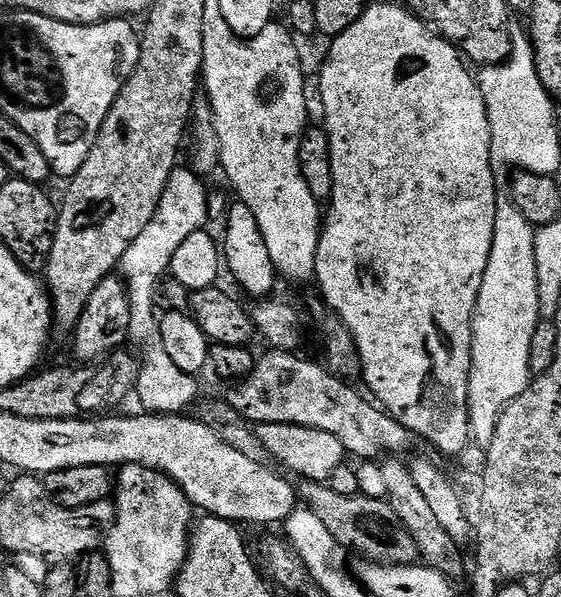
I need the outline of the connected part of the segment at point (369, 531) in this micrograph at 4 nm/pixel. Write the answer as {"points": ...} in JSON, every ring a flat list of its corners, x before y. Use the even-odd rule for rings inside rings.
{"points":[[309,481,299,482,296,490,304,503,310,506,311,513,319,519,315,520,322,530,332,533,334,542,339,548,347,547,348,550,362,555,358,557,380,563,408,565,419,562,418,546,412,533,408,533,404,521,396,517,396,513,385,498,373,499,370,495,361,493,344,496,334,492,326,483]]}

